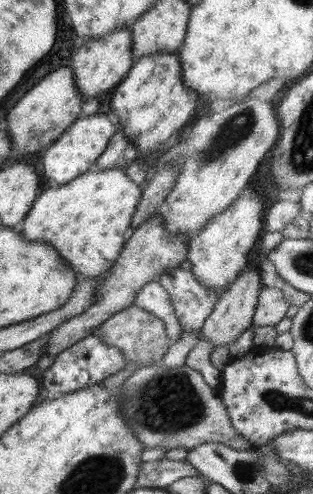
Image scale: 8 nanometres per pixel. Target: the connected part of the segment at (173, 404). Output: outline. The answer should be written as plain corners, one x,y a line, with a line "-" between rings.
186,365
180,367
142,366
134,370
117,389
119,410
132,433
145,449
181,447
191,450
202,443
223,443
234,450
254,448
232,427
221,402
219,390
214,391
199,371

